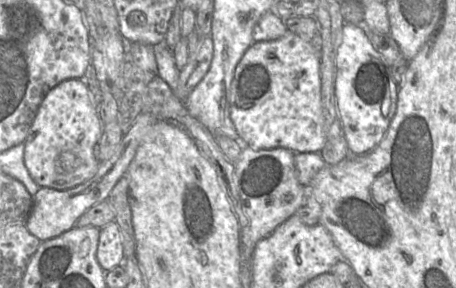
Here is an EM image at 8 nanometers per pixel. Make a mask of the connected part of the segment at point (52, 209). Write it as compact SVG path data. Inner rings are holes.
M141 112L117 145L113 155L105 162L100 162L96 174L86 182L67 190L41 187L33 196L33 207L24 223L28 231L41 242L53 239L76 226L77 220L89 208L107 200L116 183L125 175L143 137L156 121L158 120L153 115Z

